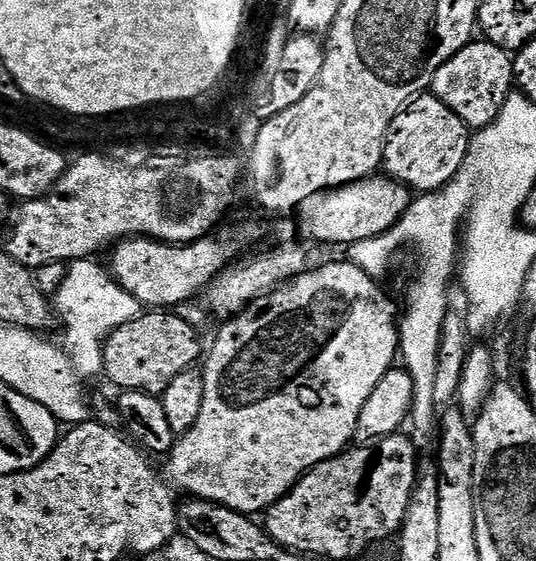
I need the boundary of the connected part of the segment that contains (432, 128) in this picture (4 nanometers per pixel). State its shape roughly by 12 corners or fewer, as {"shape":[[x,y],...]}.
{"shape":[[432,94],[385,135],[383,168],[438,192],[467,158],[471,130]]}

